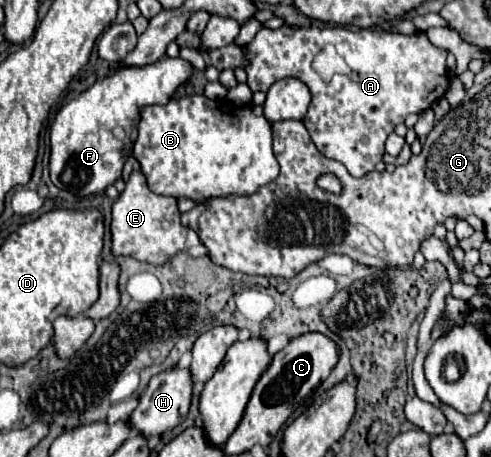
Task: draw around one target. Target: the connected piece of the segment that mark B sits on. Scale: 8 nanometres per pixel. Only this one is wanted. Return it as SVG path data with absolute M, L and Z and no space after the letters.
M186 95L180 99L170 99L164 105L142 107L138 121L138 139L134 143L132 155L138 159L152 193L174 199L184 197L196 203L228 195L254 195L262 185L274 181L280 171L280 165L272 153L270 123L266 123L262 107L236 107L230 103L208 99L204 95Z

